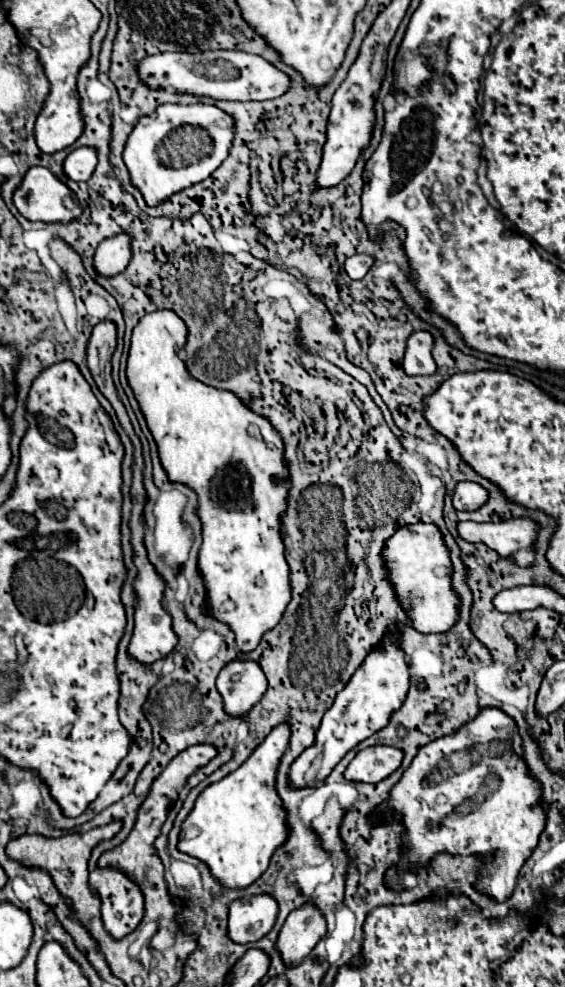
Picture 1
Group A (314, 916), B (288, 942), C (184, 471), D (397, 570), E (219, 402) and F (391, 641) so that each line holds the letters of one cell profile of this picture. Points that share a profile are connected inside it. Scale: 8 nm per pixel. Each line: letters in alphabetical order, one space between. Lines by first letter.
A B
C E
D
F

